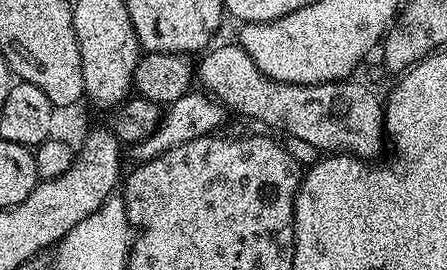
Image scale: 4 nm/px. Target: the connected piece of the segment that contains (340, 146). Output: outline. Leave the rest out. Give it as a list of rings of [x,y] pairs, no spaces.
[[[238,42],[218,44],[202,57],[203,61],[198,61],[197,80],[198,83],[203,83],[202,91],[218,101],[228,113],[236,112],[237,115],[248,116],[267,128],[287,132],[288,137],[309,142],[323,154],[343,153],[368,162],[378,157],[375,155],[382,150],[383,144],[385,145],[385,104],[382,99],[375,97],[375,92],[369,85],[358,84],[355,78],[330,80],[327,84],[282,84],[270,80],[264,72],[257,70],[257,62],[253,62],[253,58]]]

